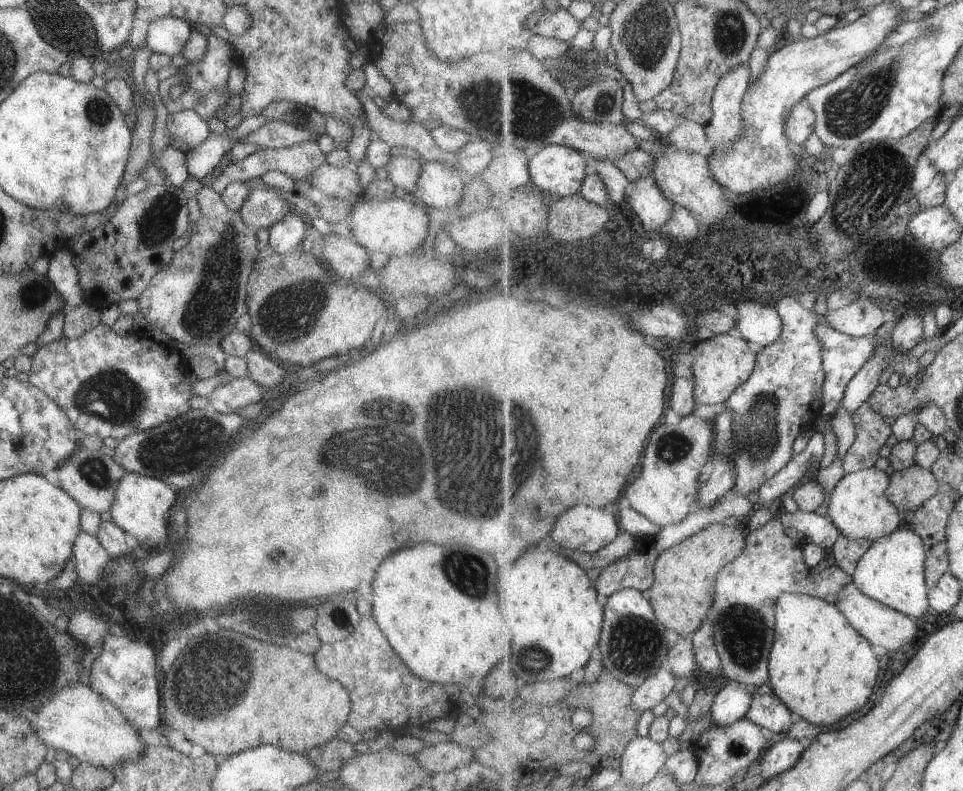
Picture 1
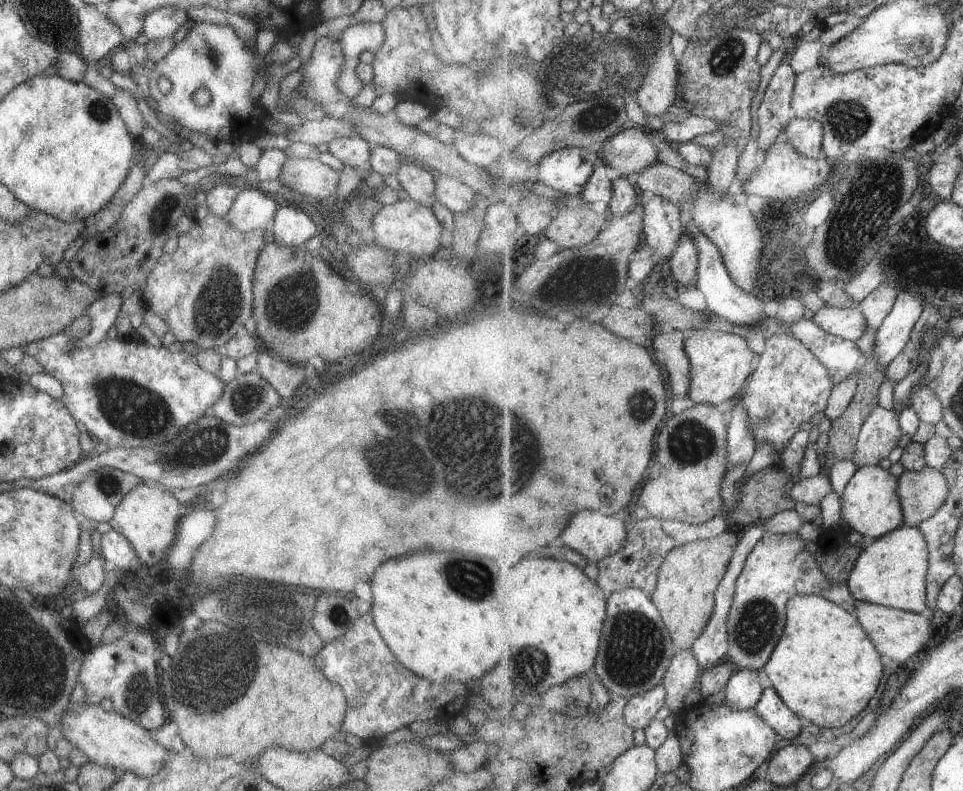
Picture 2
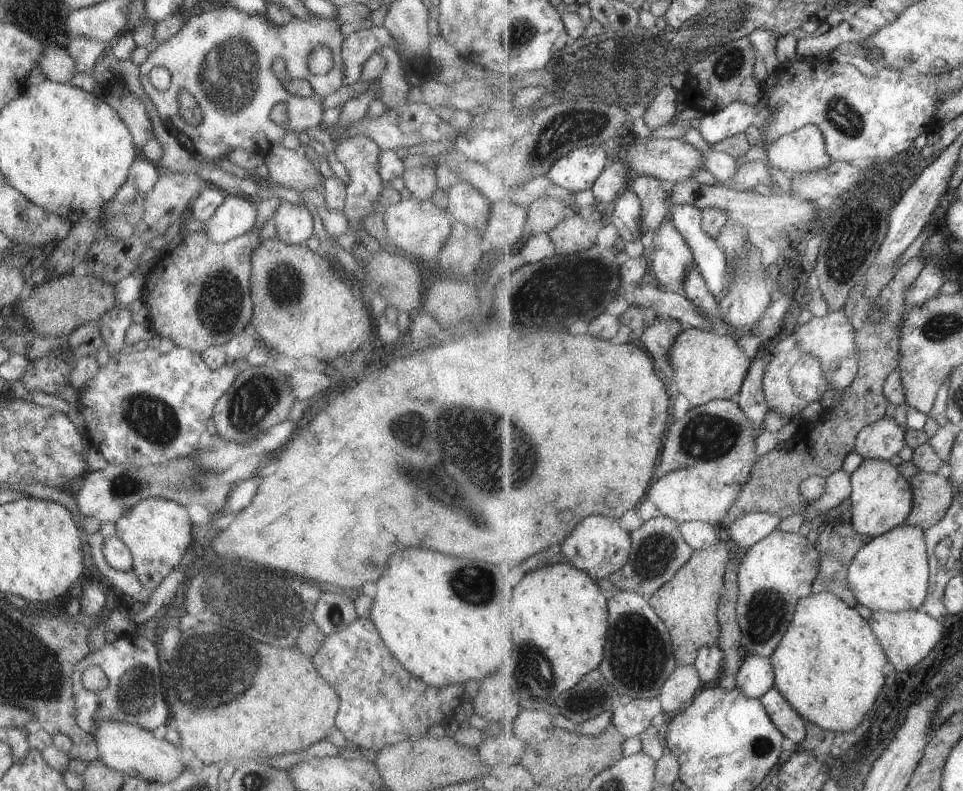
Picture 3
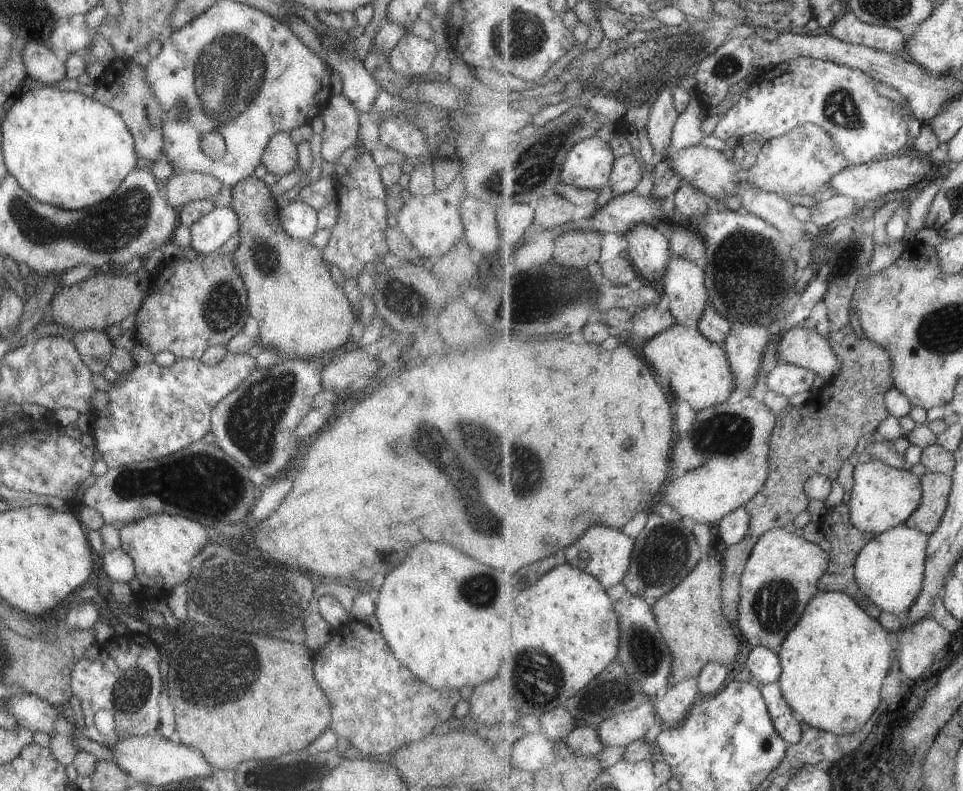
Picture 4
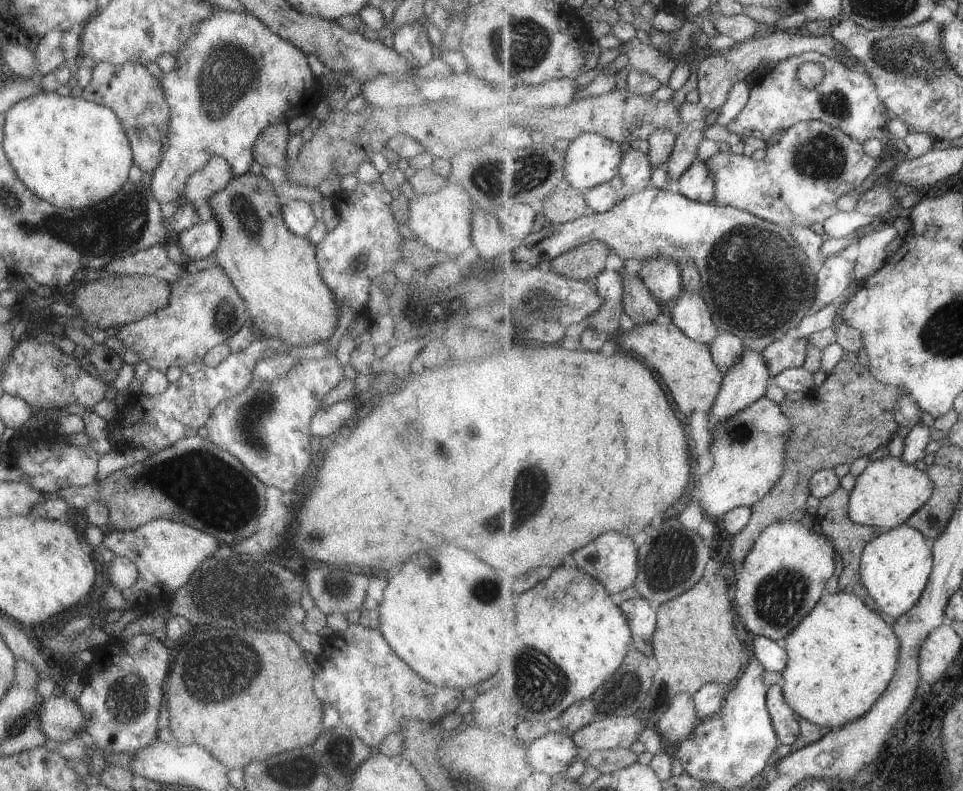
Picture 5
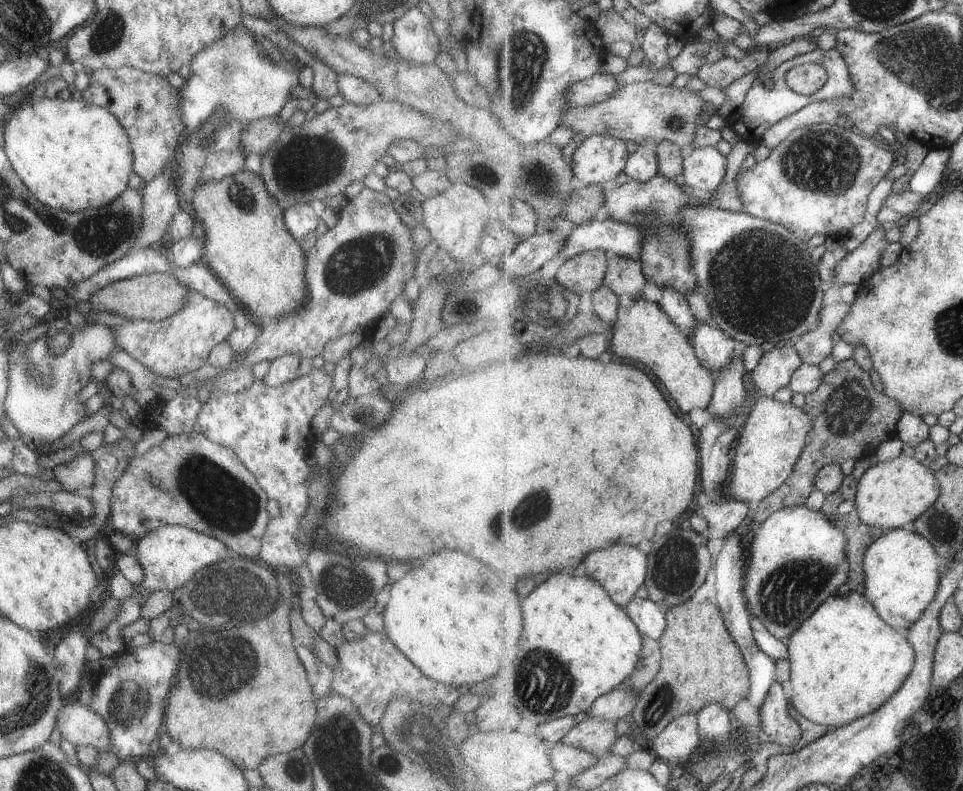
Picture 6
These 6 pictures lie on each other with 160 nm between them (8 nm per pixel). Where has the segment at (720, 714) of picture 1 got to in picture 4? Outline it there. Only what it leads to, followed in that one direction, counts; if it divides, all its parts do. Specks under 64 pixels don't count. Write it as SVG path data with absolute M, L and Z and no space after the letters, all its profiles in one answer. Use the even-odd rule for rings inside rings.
M757 645L750 652L745 663L751 674L752 682L759 687L777 682L783 672L780 654L767 645Z

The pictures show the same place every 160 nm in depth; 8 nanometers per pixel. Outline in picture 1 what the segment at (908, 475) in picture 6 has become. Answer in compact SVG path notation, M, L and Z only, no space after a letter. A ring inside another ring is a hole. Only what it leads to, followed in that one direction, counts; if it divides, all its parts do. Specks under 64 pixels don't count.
M875 467L845 473L830 496L828 517L842 534L850 539L869 539L875 542L881 537L893 534L902 526L904 518L888 497L890 482L890 475Z

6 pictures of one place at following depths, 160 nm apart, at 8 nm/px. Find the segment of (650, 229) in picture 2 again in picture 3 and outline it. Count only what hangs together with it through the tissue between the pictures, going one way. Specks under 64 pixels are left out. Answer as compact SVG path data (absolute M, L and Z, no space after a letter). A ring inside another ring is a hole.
M671 220L662 223L647 253L659 284L671 291L680 291L687 274L696 266L690 244Z

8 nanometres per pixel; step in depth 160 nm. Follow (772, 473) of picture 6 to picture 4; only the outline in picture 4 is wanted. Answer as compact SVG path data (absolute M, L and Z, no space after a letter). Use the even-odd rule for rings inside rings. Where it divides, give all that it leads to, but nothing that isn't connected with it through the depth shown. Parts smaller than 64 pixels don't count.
M751 396L736 403L724 402L719 406L707 407L696 411L696 413L693 430L686 436L680 435L679 444L683 444L685 440L703 442L701 448L713 450L713 454L709 456L705 466L687 472L681 478L675 477L675 480L669 482L663 500L677 510L682 518L689 523L712 525L725 518L730 512L745 507L766 486L766 482L770 478L770 438L778 425L778 416L773 414L773 410L769 410L761 400Z

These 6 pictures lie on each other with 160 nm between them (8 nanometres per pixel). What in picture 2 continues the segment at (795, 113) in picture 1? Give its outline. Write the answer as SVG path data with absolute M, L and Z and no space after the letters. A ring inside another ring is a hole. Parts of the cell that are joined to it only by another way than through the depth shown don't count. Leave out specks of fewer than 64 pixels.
M794 118L793 124L783 132L782 142L791 143L801 154L812 159L828 158L824 153L824 126L815 119Z

